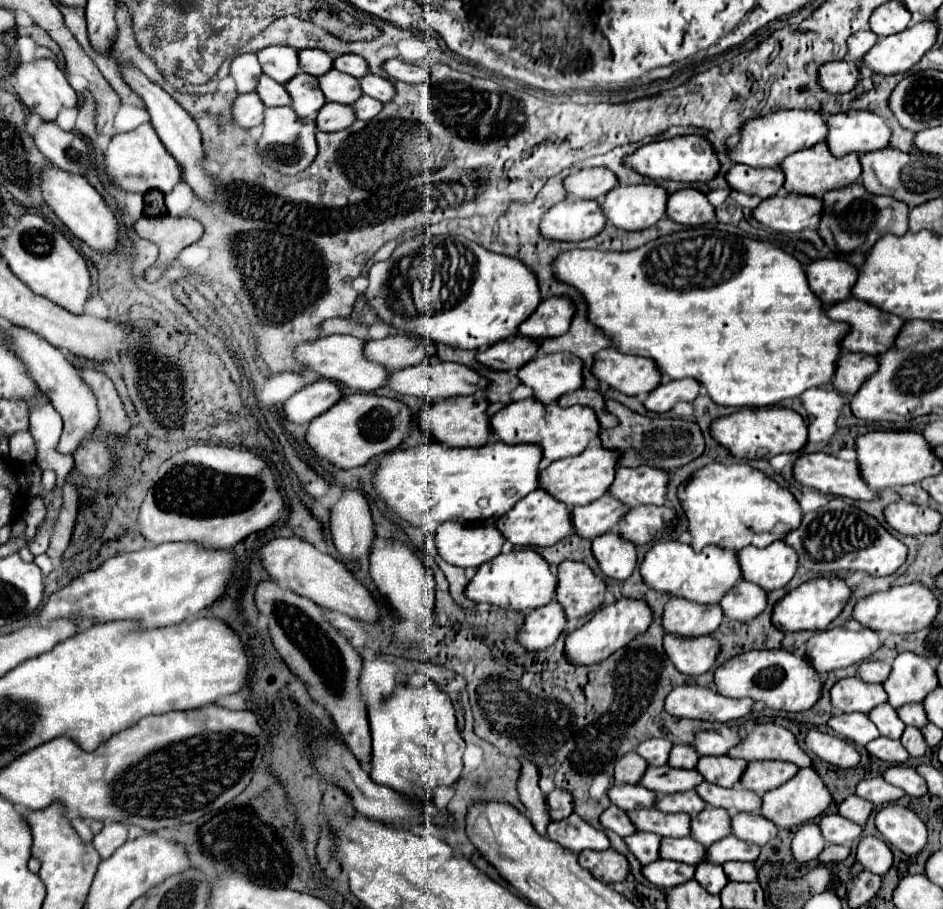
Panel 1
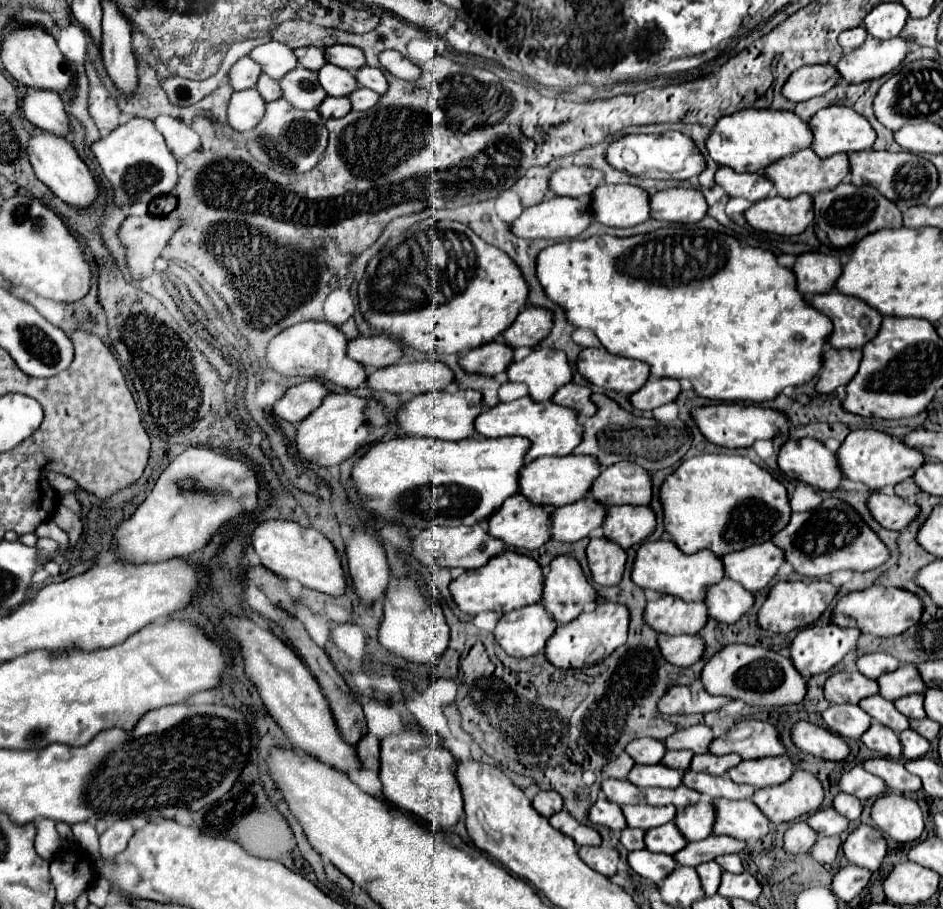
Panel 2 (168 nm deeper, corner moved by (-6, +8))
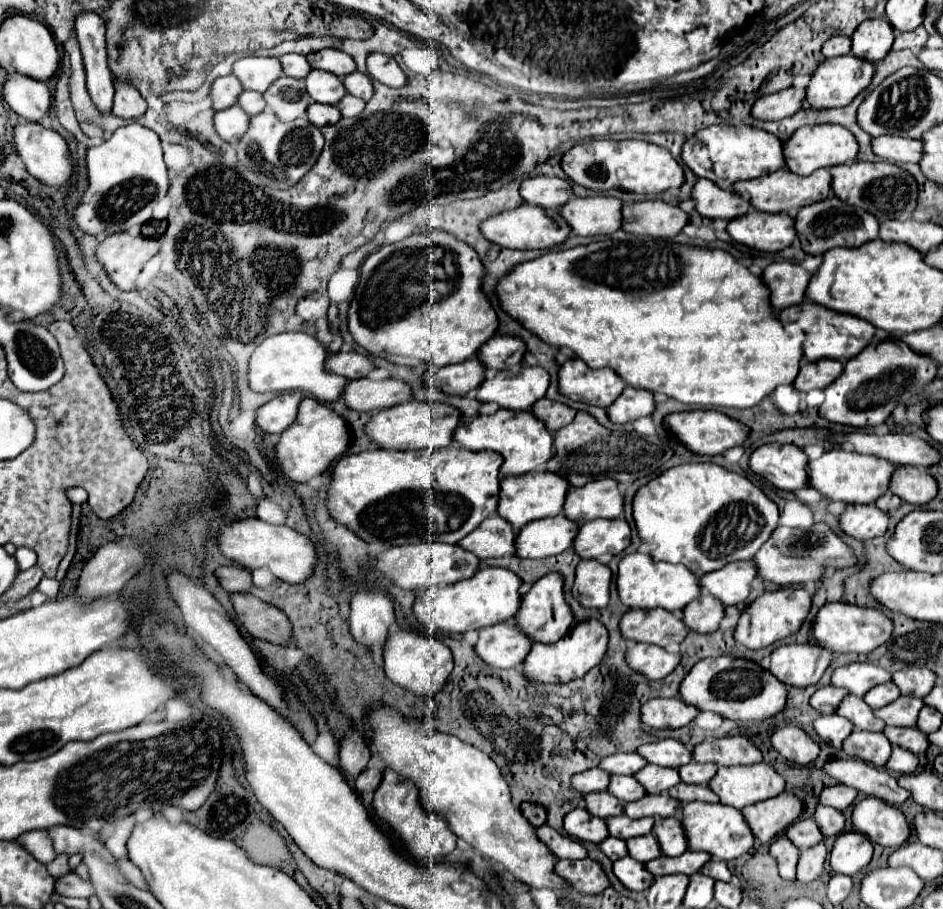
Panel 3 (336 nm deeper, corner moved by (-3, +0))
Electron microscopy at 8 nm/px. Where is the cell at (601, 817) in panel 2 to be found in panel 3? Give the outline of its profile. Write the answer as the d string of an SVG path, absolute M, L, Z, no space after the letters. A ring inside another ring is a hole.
M576 808L564 816L564 830L568 836L582 842L602 842L608 838L606 822L588 814L584 808Z

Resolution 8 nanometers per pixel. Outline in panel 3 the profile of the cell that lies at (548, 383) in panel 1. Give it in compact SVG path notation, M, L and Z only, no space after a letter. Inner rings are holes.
M522 366L520 370L500 370L492 378L486 378L476 390L478 402L494 402L504 410L530 410L536 400L540 400L548 390L548 372L540 366Z

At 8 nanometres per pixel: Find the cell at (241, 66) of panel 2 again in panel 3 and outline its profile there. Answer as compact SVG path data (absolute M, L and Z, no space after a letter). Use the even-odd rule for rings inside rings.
M228 74L228 76L216 78L214 84L210 86L212 108L214 108L214 110L224 110L224 108L228 108L228 106L234 106L240 92L242 92L242 86L240 86L240 82L236 80L236 76Z

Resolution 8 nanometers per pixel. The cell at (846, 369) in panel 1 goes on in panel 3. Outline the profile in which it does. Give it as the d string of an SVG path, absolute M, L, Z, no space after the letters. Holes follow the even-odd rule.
M824 358L818 362L808 362L800 368L796 380L792 382L792 386L800 392L810 392L812 388L826 388L830 386L842 372L842 362L840 360L832 360L832 358Z

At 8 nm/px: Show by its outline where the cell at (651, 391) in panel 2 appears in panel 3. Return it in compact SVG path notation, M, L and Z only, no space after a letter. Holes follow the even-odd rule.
M628 386L620 394L620 398L616 398L606 408L606 416L614 424L624 424L624 422L632 422L632 420L636 420L640 416L650 416L652 410L654 410L652 392Z

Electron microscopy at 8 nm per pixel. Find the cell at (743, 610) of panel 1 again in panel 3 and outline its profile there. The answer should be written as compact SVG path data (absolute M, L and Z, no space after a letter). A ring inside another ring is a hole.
M700 594L682 610L684 626L700 634L716 632L722 618L724 618L724 606L720 604L720 600L708 594Z

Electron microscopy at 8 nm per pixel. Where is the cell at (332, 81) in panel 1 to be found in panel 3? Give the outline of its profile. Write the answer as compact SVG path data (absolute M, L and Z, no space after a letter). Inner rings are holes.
M310 70L306 76L306 92L320 104L338 104L346 96L342 80L324 70Z

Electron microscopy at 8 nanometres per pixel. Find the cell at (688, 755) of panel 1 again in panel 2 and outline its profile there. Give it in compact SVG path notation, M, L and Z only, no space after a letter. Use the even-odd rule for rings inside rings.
M671 750L671 752L667 752L665 754L665 758L661 760L665 766L669 766L669 768L681 768L681 770L685 770L685 768L689 768L689 764L691 764L691 758L693 758L695 754L693 752L683 752L683 750Z

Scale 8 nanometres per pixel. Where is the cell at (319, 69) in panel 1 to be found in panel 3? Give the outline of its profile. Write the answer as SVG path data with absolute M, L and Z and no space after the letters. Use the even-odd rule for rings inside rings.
M284 54L278 58L282 64L282 72L290 78L306 78L306 74L310 72L310 64L306 60L306 56L300 54Z

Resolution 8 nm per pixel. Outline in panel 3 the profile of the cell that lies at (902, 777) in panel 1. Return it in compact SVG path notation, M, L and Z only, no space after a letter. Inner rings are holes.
M828 760L822 770L834 778L838 784L846 784L864 792L866 796L874 796L884 800L886 804L898 806L910 798L910 792L896 784L896 778L872 764L862 764L862 760Z

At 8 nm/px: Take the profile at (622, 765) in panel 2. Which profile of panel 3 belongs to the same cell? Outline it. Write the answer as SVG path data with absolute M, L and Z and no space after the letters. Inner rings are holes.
M592 768L592 770L584 770L580 774L574 774L570 780L570 786L572 786L572 790L586 796L586 794L596 792L596 790L606 790L608 780L610 780L608 772L604 772L600 768Z

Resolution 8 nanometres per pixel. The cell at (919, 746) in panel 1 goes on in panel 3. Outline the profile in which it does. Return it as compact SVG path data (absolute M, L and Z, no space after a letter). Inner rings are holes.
M892 748L892 756L888 758L886 768L898 774L912 774L918 766L918 756L912 752L906 752L904 748Z

